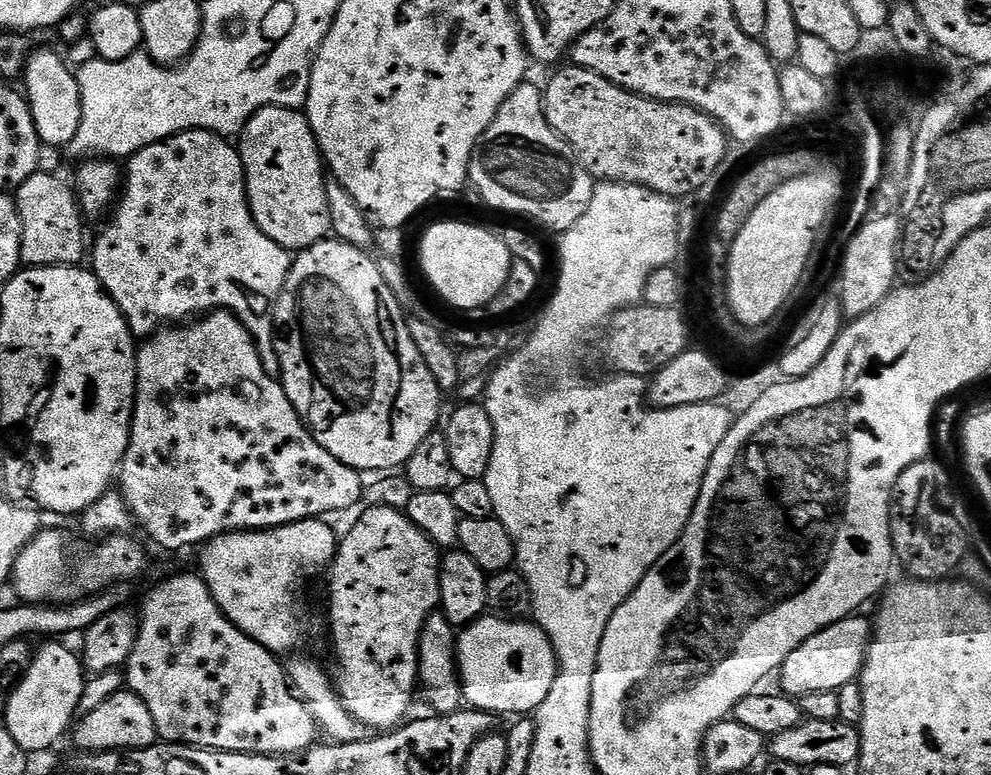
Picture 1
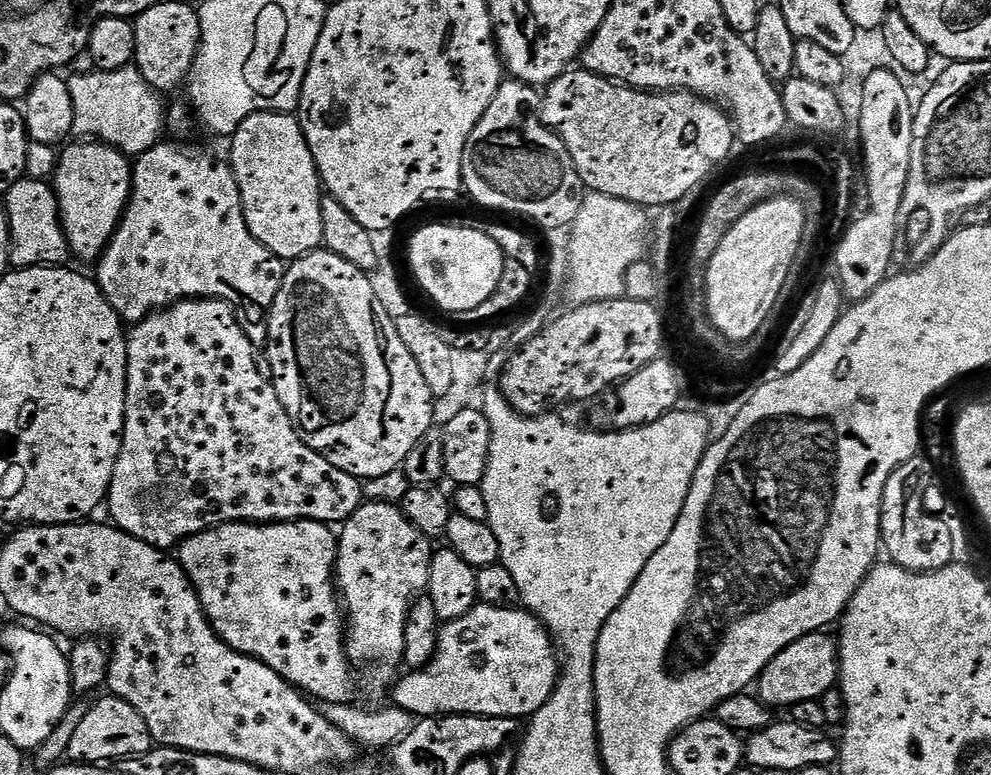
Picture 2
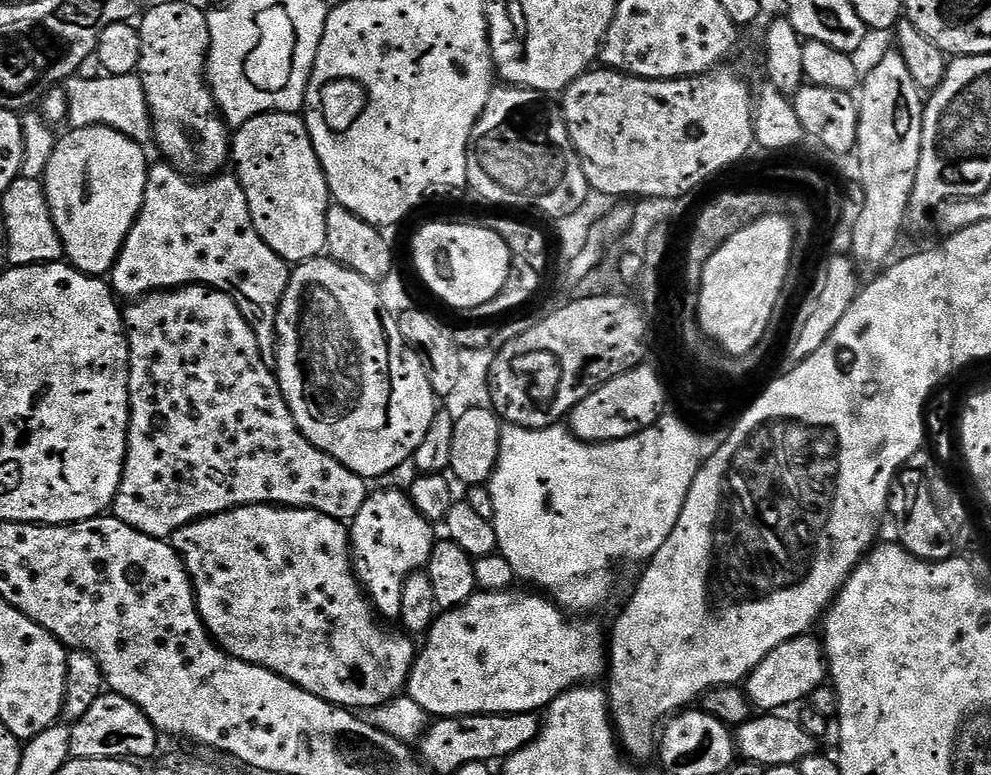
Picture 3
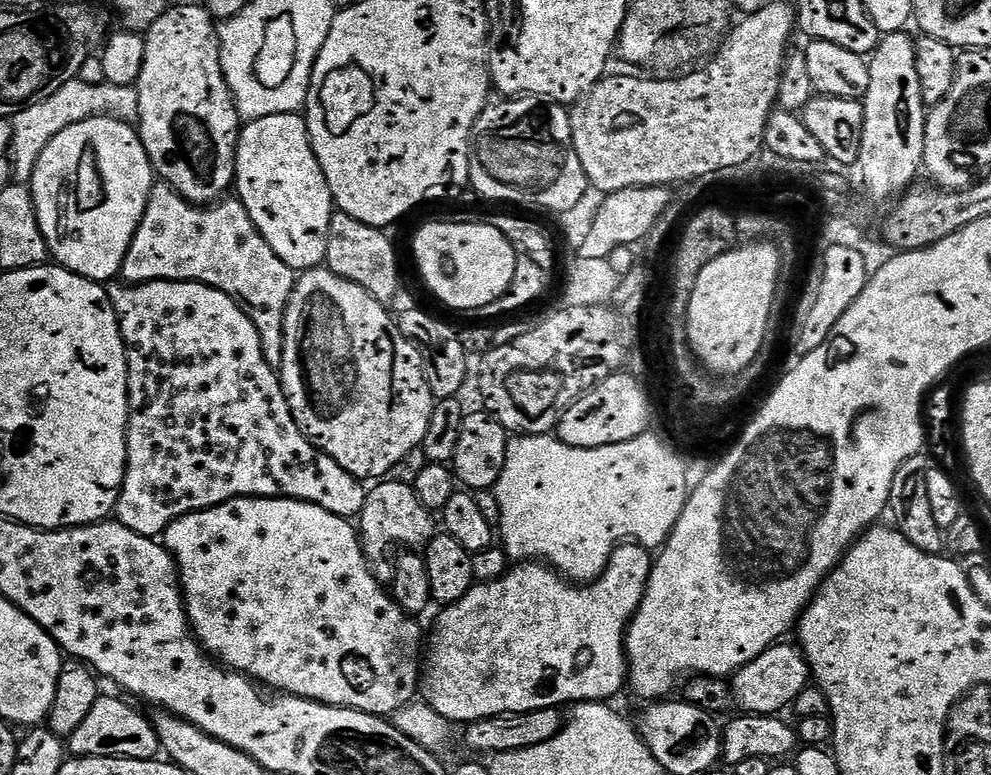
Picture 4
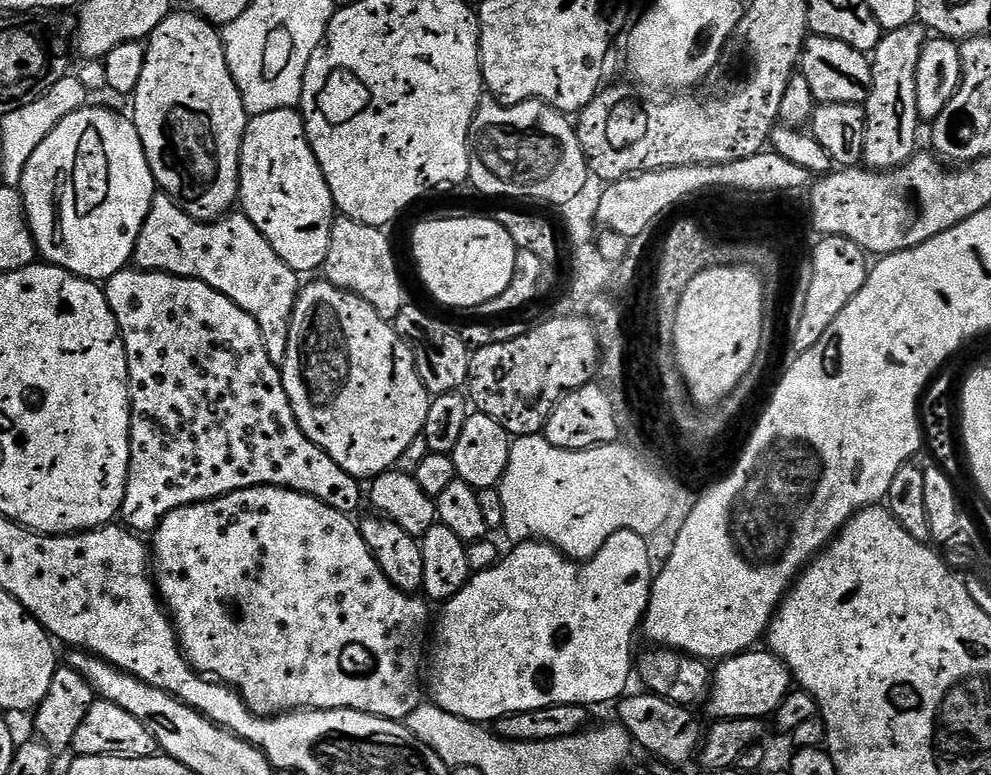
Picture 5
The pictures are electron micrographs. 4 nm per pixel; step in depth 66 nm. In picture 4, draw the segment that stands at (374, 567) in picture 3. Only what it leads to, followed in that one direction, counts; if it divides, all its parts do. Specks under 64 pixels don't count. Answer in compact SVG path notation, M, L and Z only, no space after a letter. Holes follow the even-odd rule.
M388 478L383 482L373 483L367 489L364 508L358 517L358 531L369 553L384 552L391 544L404 544L400 546L408 550L420 550L437 535L438 524L432 520L435 520L433 513L422 506L413 485Z

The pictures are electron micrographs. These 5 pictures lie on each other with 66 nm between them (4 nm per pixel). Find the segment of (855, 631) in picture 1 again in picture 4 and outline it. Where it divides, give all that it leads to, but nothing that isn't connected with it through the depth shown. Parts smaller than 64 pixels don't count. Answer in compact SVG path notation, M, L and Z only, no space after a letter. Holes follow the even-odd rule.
M777 642L766 649L758 658L739 668L731 677L730 687L735 703L741 704L745 713L754 716L775 716L783 708L795 705L798 694L810 684L808 659L795 643Z

